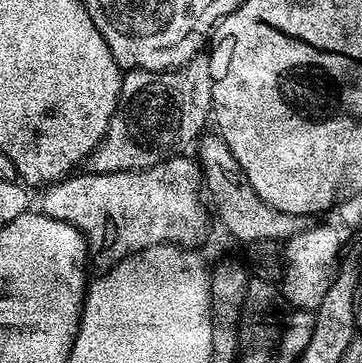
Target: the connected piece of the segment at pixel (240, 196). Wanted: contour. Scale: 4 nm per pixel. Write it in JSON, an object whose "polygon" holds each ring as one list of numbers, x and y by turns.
{"polygon":[[205,134,199,140,199,147,200,178,207,202,210,204,211,214,215,222,217,219,234,238,241,239,241,244,247,245,258,241,283,244,290,237,313,226,314,219,311,215,282,213,282,209,274,209,274,205,266,205,266,201,262,201,258,193,254,193,254,185,246,181,246,173,242,173,242,165,234,161,234,153,230,153,230,149,219,134]]}

